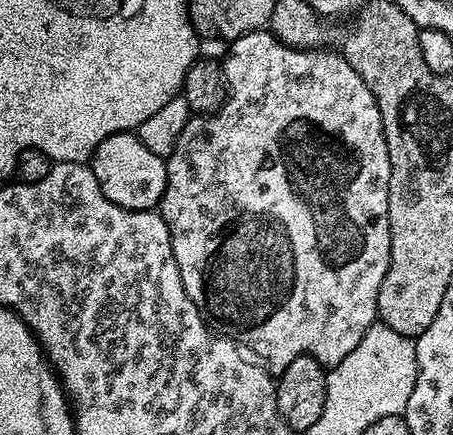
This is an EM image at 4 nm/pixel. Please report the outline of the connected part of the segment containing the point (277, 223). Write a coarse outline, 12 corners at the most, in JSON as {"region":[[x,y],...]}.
{"region":[[243,34],[159,211],[274,373],[377,320],[391,162],[336,51]]}

